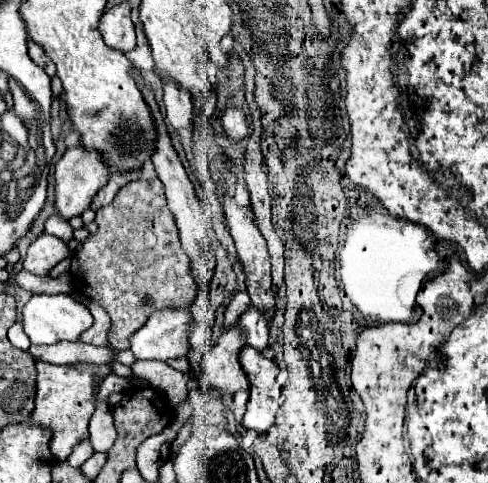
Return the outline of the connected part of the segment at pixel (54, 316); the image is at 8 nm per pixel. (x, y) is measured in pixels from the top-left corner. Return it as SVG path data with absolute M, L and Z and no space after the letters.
M69 294L33 295L23 307L23 331L33 345L53 345L59 341L75 341L93 325L93 317L87 307L75 301Z

